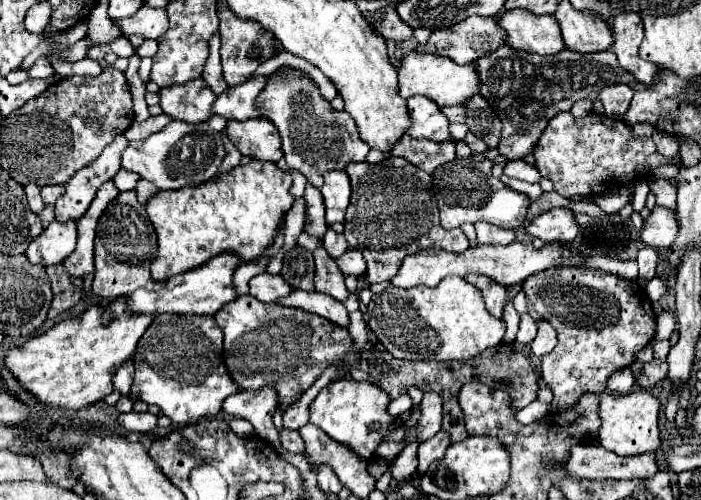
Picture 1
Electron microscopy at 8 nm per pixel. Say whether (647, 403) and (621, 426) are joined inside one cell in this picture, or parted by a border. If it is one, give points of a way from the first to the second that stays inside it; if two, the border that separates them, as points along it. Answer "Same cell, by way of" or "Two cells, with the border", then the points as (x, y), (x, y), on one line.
Same cell, by way of (620, 417)

